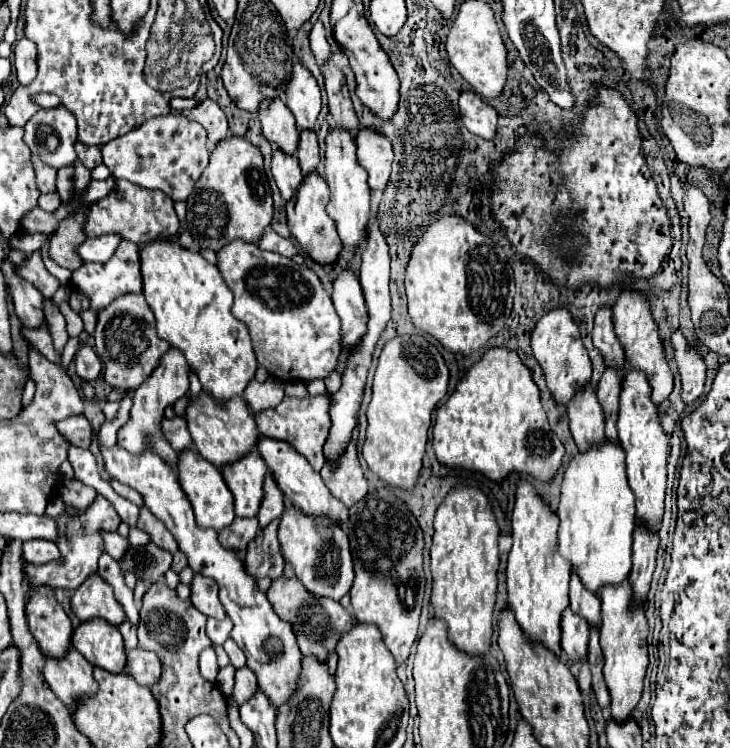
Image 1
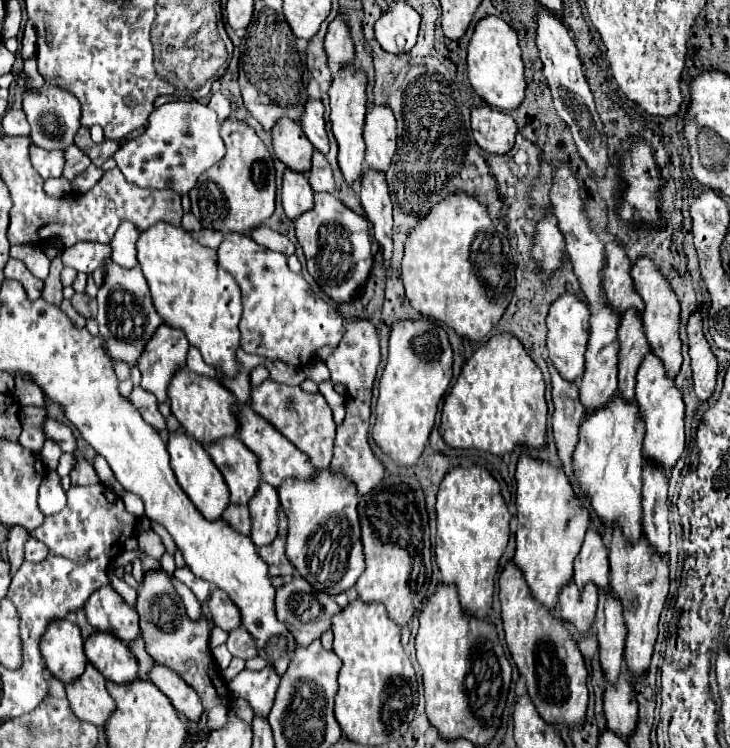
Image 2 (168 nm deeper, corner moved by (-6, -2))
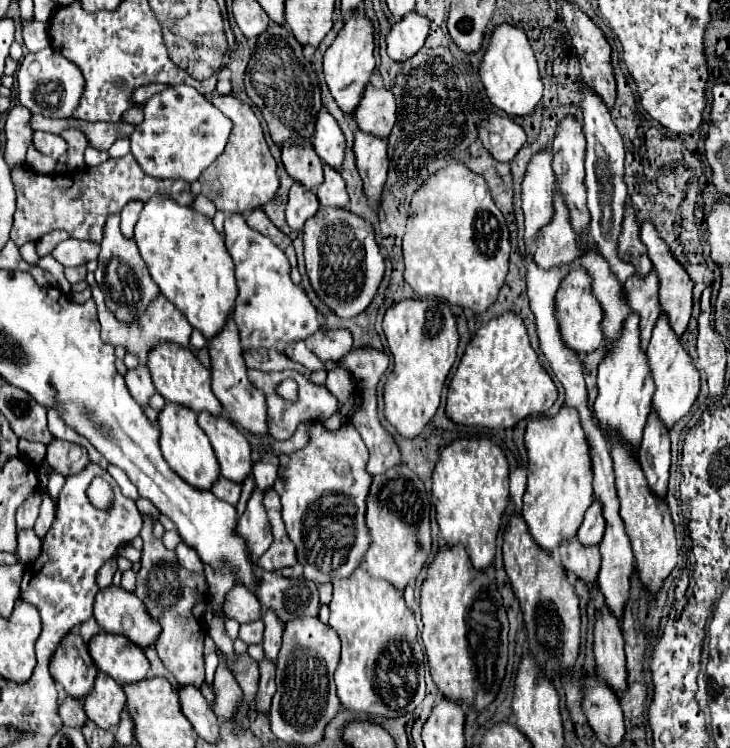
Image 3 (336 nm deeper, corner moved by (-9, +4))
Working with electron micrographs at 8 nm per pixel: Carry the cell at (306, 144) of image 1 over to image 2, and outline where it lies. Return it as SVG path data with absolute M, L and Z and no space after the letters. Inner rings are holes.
M314 151L312 171L308 173L308 181L310 181L310 187L316 193L334 193L336 191L336 183L334 183L334 177L332 177L332 169L330 169L326 157L320 155L318 151Z

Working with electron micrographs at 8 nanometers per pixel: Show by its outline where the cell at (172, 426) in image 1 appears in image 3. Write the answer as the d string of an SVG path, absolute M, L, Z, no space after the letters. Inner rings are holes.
M139 365L137 369L127 371L125 383L127 383L127 389L129 389L129 393L133 395L133 399L135 399L141 407L147 407L151 395L155 395L155 385L153 385L153 381L151 381L149 369L143 367L143 365Z

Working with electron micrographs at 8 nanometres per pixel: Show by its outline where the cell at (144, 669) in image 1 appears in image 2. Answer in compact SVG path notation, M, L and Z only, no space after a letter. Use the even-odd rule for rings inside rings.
M156 665L150 671L150 681L172 701L174 709L188 719L190 723L196 723L202 715L202 703L200 697L196 695L196 691L192 687L188 687L188 683L184 683L180 679L180 675L176 675L172 669L168 667L160 667Z

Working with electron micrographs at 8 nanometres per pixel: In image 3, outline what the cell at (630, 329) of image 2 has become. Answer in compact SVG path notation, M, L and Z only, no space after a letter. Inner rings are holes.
M651 271L651 275L647 275L645 279L639 279L639 277L633 275L633 277L629 277L625 281L625 293L627 293L629 307L633 309L633 313L639 313L641 349L643 351L647 349L653 325L655 325L655 321L661 315L657 289L659 289L659 281L657 281L655 271Z

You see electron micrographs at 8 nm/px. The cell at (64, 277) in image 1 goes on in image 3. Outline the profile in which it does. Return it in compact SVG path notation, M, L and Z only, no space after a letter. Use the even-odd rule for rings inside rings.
M98 286L91 288L92 298L97 303L97 311L99 311L99 323L101 323L101 337L103 341L111 343L113 347L119 347L123 345L127 353L135 355L139 359L141 365L147 365L147 353L151 349L155 349L155 345L161 345L161 343L179 343L179 345L189 345L189 337L191 337L191 331L193 327L189 325L187 317L183 317L183 313L179 313L179 309L175 309L163 295L159 295L147 309L147 313L133 325L125 325L121 321L117 321L113 317L113 313L107 311L105 303L103 303L103 293L99 291Z

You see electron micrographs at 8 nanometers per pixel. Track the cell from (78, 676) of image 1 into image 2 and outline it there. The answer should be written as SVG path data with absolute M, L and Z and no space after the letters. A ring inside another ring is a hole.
M90 663L78 683L66 685L66 693L76 717L94 723L96 727L104 727L104 719L108 719L116 709L114 699L106 691L104 677Z

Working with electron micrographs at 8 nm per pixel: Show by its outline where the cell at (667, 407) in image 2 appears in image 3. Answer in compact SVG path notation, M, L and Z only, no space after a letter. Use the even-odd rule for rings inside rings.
M661 315L655 323L653 337L647 349L647 361L651 369L651 377L655 381L655 395L653 395L653 411L663 421L667 429L677 425L693 407L697 395L699 395L699 373L691 363L691 357L687 355L683 343L675 333L671 331L667 319Z

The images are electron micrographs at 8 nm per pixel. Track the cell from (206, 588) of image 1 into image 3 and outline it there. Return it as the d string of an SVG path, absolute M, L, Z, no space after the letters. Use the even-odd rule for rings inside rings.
M235 585L225 595L223 613L225 613L225 617L235 619L239 623L249 623L249 621L261 619L261 605L253 591L249 591L243 585Z

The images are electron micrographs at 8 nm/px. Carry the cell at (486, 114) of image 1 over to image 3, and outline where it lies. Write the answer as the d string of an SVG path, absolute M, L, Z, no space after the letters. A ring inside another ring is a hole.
M491 113L487 119L483 119L477 125L477 133L485 149L497 161L513 161L527 139L521 125L517 125L511 117L497 113Z

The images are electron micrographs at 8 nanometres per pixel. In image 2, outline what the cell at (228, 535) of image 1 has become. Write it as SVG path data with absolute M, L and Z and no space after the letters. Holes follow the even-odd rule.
M230 503L230 505L224 509L222 517L228 519L228 523L230 523L236 531L248 535L248 523L250 523L250 519L248 519L248 507L246 507L246 505Z

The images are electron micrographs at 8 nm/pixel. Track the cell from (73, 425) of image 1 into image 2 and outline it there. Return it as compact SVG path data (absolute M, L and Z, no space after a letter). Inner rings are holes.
M46 417L46 421L42 423L42 431L44 431L46 439L52 439L60 445L62 453L72 453L76 449L76 439L66 423L58 423L58 421Z

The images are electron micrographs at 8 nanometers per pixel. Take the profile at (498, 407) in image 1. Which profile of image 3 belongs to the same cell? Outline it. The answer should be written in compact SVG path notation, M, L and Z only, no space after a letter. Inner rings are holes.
M505 313L481 327L465 349L465 355L449 383L447 415L457 425L511 429L521 419L541 415L557 399L557 387L531 349L527 329L519 315Z

